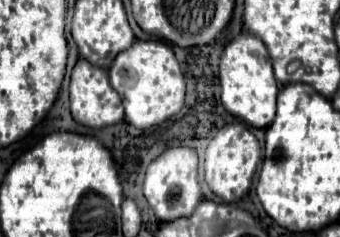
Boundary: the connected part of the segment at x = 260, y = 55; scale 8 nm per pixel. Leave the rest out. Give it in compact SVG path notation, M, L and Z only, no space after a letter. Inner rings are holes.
M241 33L225 47L219 63L219 83L221 83L221 103L233 117L245 121L255 129L265 129L273 123L279 87L273 77L269 53L265 51L265 43L261 43L261 39L253 39L253 35L249 33Z

